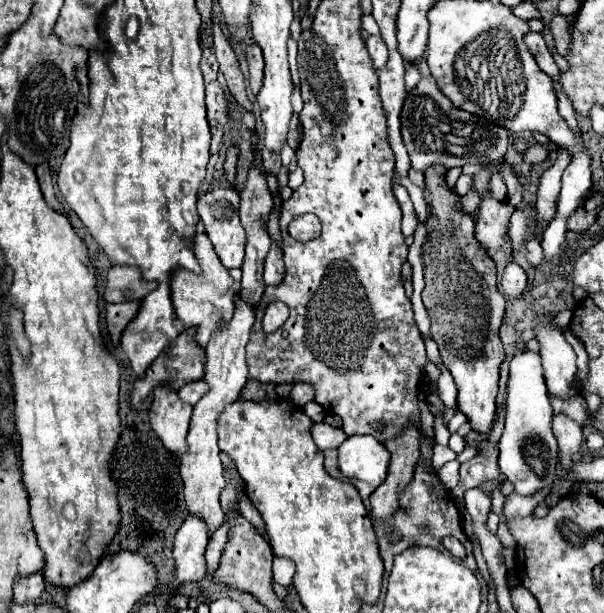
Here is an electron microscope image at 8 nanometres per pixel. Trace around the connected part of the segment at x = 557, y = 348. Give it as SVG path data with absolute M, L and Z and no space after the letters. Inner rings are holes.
M553 322L537 324L537 340L541 344L539 352L543 356L545 380L551 396L561 400L573 398L571 382L575 380L575 352L571 344L563 338L563 330L557 330Z

